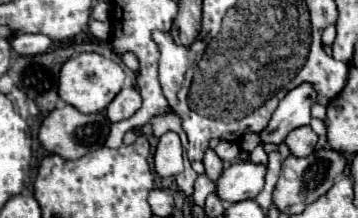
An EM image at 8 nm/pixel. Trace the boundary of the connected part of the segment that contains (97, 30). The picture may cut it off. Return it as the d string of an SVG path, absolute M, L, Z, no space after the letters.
M92 20L90 22L90 32L98 38L98 40L110 40L112 36L112 28L108 22L98 22L98 20Z

